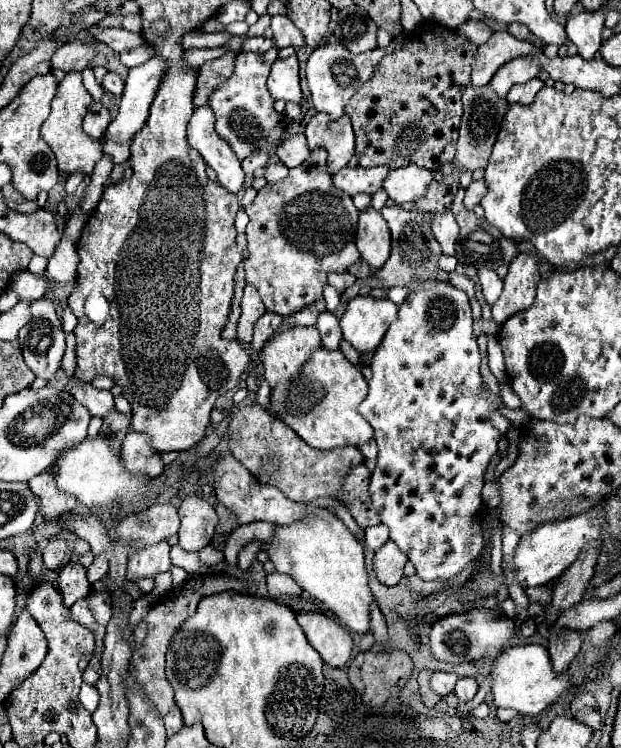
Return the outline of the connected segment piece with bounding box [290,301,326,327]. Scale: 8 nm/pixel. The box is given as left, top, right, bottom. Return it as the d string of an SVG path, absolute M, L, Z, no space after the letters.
M316 301L316 303L312 303L310 307L302 309L300 313L292 315L290 319L292 319L294 325L306 325L306 327L308 327L308 325L316 325L316 317L318 317L322 311L326 311L324 301Z

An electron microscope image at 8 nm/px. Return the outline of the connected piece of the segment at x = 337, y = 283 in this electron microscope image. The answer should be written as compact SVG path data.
M332 273L328 275L328 283L334 285L338 291L344 291L346 287L350 287L356 279L350 273Z

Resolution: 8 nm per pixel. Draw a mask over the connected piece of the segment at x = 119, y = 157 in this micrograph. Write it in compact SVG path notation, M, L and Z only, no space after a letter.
M104 141L102 149L104 149L104 153L108 153L112 157L112 161L116 165L124 163L130 157L130 145L120 145L118 141Z

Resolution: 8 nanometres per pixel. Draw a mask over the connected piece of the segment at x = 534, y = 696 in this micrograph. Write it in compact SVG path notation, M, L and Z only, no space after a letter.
M518 645L518 647L506 647L500 657L492 661L492 669L488 673L492 677L490 691L494 697L494 705L498 709L514 709L522 717L536 717L540 715L548 705L558 701L560 697L570 695L572 685L568 675L556 677L552 673L548 651L542 645Z

